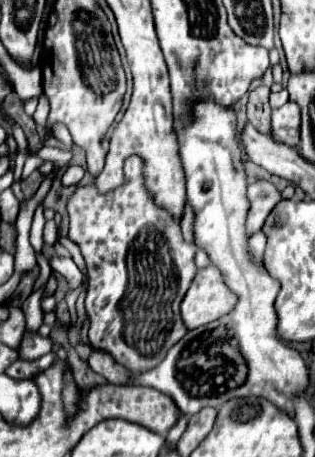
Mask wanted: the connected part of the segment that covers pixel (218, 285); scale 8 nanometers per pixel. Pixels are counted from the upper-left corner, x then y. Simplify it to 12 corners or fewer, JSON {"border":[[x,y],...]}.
{"border":[[207,266],[181,302],[193,330],[223,318],[237,298]]}

